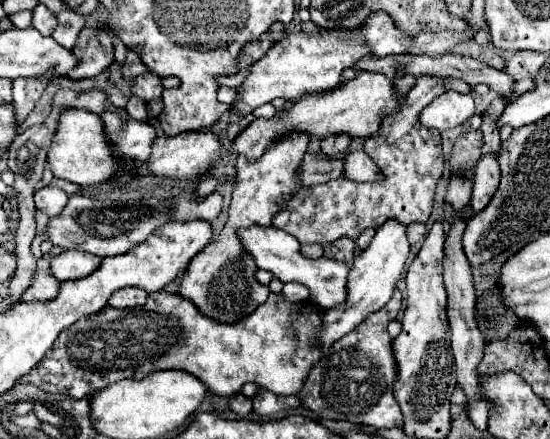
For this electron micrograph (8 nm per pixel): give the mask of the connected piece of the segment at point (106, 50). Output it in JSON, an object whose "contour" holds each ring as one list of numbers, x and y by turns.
{"contour":[[109,27,83,29,77,45,73,47,73,53,77,53,81,65,77,65,77,69,73,69,69,77,85,79,85,77,97,77,99,73,107,71,115,63,113,37,117,37,117,33]]}

